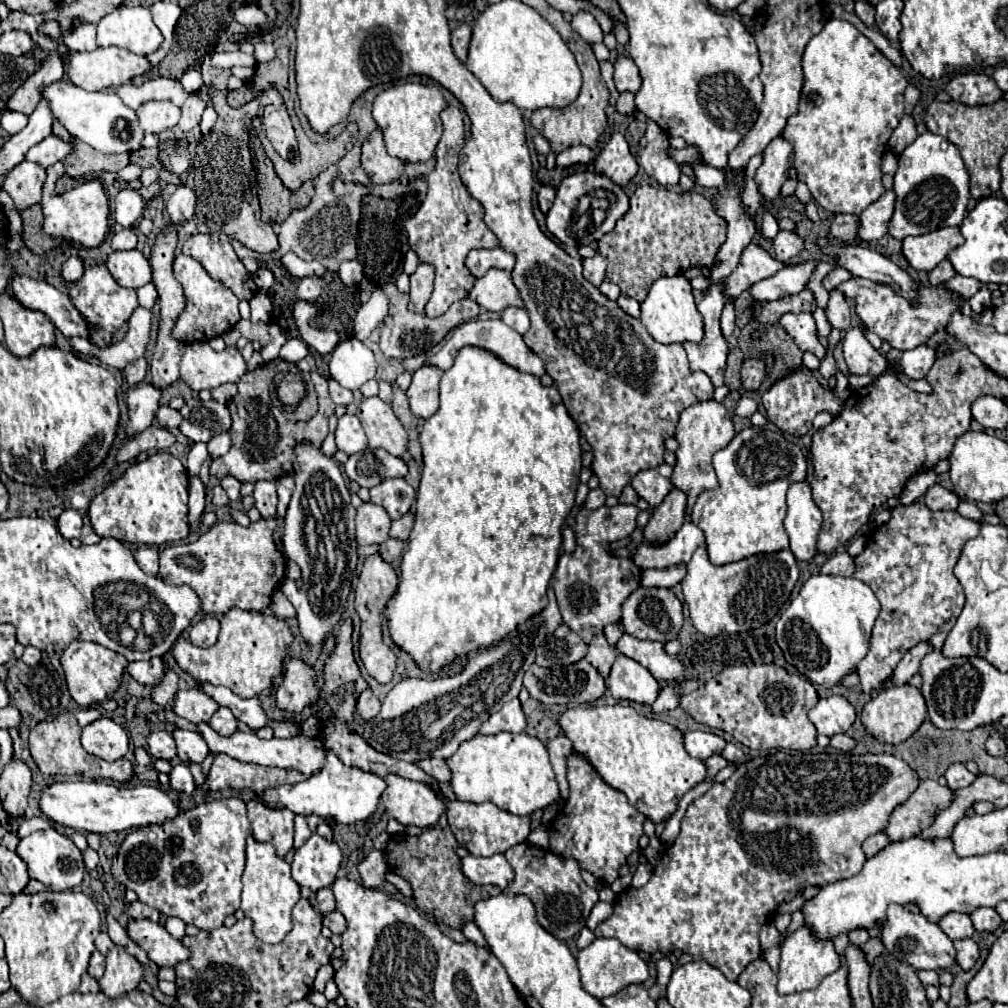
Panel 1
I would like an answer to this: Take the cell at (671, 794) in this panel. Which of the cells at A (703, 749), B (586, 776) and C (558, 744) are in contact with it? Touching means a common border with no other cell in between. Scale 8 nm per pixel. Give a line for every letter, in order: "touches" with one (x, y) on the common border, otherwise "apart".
A: touches (687, 751)
B: touches (609, 784)
C: touches (570, 741)

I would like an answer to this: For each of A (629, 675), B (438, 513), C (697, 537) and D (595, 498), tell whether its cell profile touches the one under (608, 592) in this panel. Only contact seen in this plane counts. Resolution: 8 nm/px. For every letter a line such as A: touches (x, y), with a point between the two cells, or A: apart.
A: apart
B: touches (555, 569)
C: touches (636, 564)
D: touches (594, 508)

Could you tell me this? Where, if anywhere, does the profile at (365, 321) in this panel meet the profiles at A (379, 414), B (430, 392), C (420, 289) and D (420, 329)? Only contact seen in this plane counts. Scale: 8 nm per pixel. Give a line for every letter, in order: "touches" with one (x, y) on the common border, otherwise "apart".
A: apart
B: apart
C: apart
D: touches (388, 304)

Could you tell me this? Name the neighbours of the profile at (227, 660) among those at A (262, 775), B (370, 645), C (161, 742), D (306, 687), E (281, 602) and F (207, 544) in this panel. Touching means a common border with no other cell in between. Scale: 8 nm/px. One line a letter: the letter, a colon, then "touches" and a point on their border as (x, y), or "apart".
A: apart
B: apart
C: apart
D: touches (284, 665)
E: touches (276, 616)
F: touches (243, 610)

